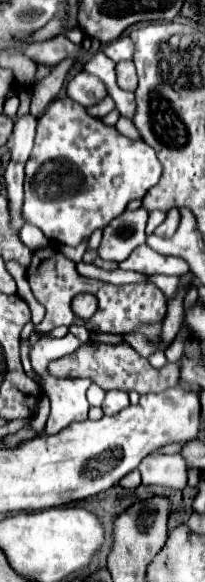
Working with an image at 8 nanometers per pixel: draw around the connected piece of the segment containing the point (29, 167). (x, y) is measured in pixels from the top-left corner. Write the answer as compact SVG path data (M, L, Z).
M60 97L52 101L44 115L38 119L34 149L26 163L24 221L36 225L50 241L76 247L96 229L104 229L114 217L118 217L130 199L144 197L146 191L158 183L160 173L162 165L150 145L118 135L114 127L108 127L100 119L90 117L86 109L70 97Z

